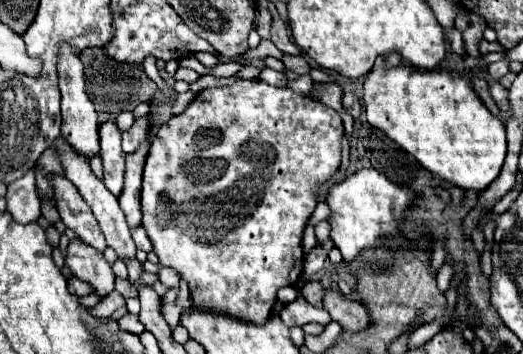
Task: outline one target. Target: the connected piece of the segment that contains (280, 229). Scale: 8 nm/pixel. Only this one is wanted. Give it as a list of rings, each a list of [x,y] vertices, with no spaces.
[[[237,80],[233,86],[207,88],[195,96],[195,100],[189,104],[189,108],[183,114],[173,116],[167,124],[163,124],[157,130],[143,172],[143,192],[141,192],[143,222],[141,224],[153,242],[153,252],[159,256],[159,264],[171,266],[181,272],[181,278],[187,280],[189,290],[193,294],[193,304],[197,308],[225,312],[229,316],[237,316],[255,324],[265,322],[265,318],[273,312],[277,290],[283,286],[293,286],[303,272],[305,254],[301,250],[301,236],[311,212],[317,206],[313,186],[325,182],[329,176],[337,172],[341,164],[341,138],[343,138],[343,122],[335,110],[327,108],[323,102],[315,102],[307,96],[295,94],[289,88],[269,86],[261,80]]]

